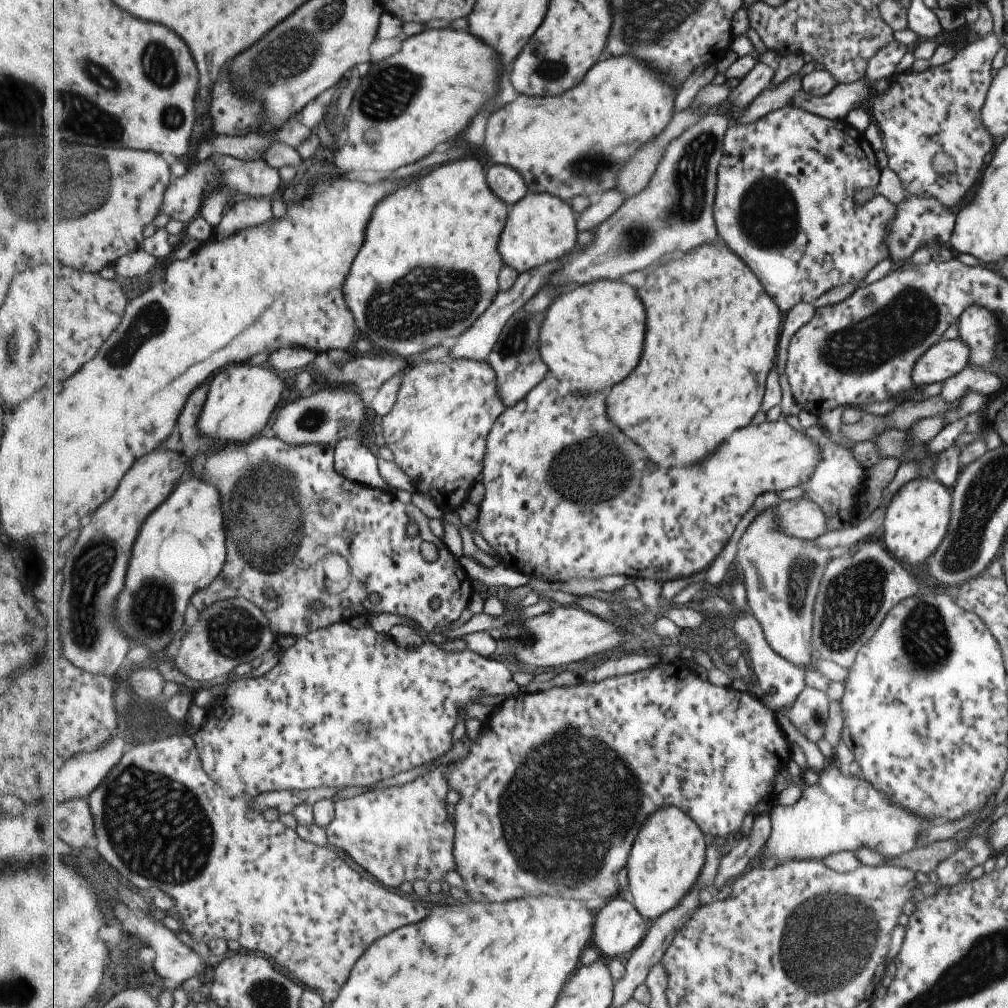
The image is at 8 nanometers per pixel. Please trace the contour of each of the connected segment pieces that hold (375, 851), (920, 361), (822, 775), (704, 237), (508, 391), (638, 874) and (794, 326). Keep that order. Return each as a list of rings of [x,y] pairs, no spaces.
[[[449,762],[417,777],[400,787],[391,787],[374,792],[365,792],[355,797],[336,802],[335,818],[326,828],[330,844],[350,854],[363,869],[371,871],[379,882],[390,889],[398,890],[403,882],[441,882],[449,872],[458,868],[456,854],[456,828],[447,812],[449,794]]]
[[[941,338],[930,346],[916,361],[911,378],[923,386],[942,383],[969,368],[970,348],[959,338]]]
[[[826,761],[824,768],[817,771],[817,774],[818,779],[812,785],[803,786],[800,799],[796,803],[788,806],[773,806],[772,833],[766,840],[764,853],[757,865],[775,867],[790,861],[809,859],[822,861],[828,855],[843,851],[854,853],[862,848],[872,850],[884,857],[893,857],[915,846],[915,840],[919,838],[920,824],[928,822],[927,819],[902,806],[891,804],[883,792],[879,794],[879,790],[875,790],[862,776],[842,774],[842,769],[834,761]]]
[[[713,112],[672,140],[643,192],[629,197],[617,213],[595,230],[593,244],[585,248],[577,246],[547,287],[563,285],[569,290],[569,286],[573,288],[593,280],[620,280],[675,250],[697,252],[705,244],[717,245],[721,240],[714,215],[718,168],[725,154],[727,131],[735,123],[731,113]]]
[[[519,309],[505,324],[498,343],[493,347],[487,361],[498,374],[498,389],[505,405],[516,405],[522,401],[537,385],[541,385],[547,376],[551,376],[550,368],[542,357],[540,351],[540,332],[545,315],[538,318],[537,315],[523,309]]]
[[[666,806],[647,818],[635,839],[627,870],[633,904],[647,920],[668,913],[694,889],[706,865],[707,849],[702,828],[687,811]]]
[[[801,301],[787,313],[787,318],[783,321],[782,337],[779,341],[779,367],[777,370],[780,374],[785,372],[784,366],[788,360],[790,340],[800,328],[803,328],[811,320],[814,310],[812,303]]]

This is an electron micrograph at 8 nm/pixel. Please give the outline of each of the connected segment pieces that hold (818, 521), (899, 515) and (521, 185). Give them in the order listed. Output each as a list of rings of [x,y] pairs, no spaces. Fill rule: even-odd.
[[[811,499],[783,501],[777,506],[777,512],[782,518],[782,529],[794,537],[813,540],[828,531],[821,507],[814,505]]]
[[[917,477],[916,479],[910,480],[906,485],[899,487],[899,490],[890,498],[890,501],[886,504],[883,513],[882,520],[882,532],[883,535],[883,547],[887,552],[891,553],[898,561],[901,561],[905,566],[917,566],[920,564],[923,566],[923,562],[927,560],[928,556],[939,546],[939,541],[944,537],[944,532],[947,532],[947,525],[950,517],[950,491],[949,488],[943,486],[939,481],[929,477]]]
[[[495,164],[491,168],[489,178],[491,178],[491,188],[495,190],[495,194],[498,194],[499,198],[505,200],[509,206],[517,204],[529,193],[524,176],[511,166]]]

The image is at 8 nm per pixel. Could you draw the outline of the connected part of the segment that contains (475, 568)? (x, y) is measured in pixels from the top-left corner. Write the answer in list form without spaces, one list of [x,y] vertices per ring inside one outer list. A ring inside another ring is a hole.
[[[460,556],[458,559],[461,566],[463,566],[463,570],[467,570],[467,574],[471,576],[472,580],[479,580],[487,586],[496,586],[502,591],[521,585],[524,586],[531,578],[529,575],[502,563],[489,568],[466,556]]]

